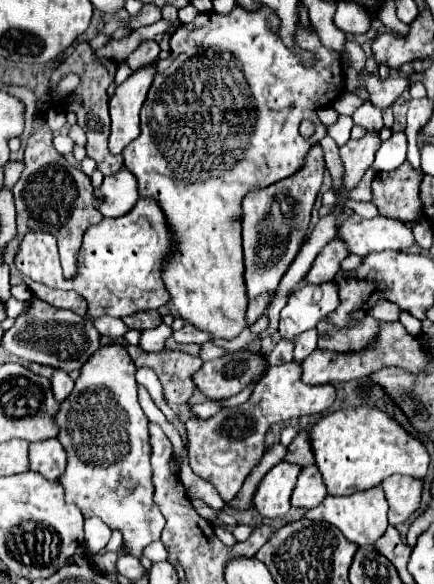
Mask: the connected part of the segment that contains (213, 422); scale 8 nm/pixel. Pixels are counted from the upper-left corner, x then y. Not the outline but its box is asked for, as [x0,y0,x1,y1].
[186,364,336,502]

